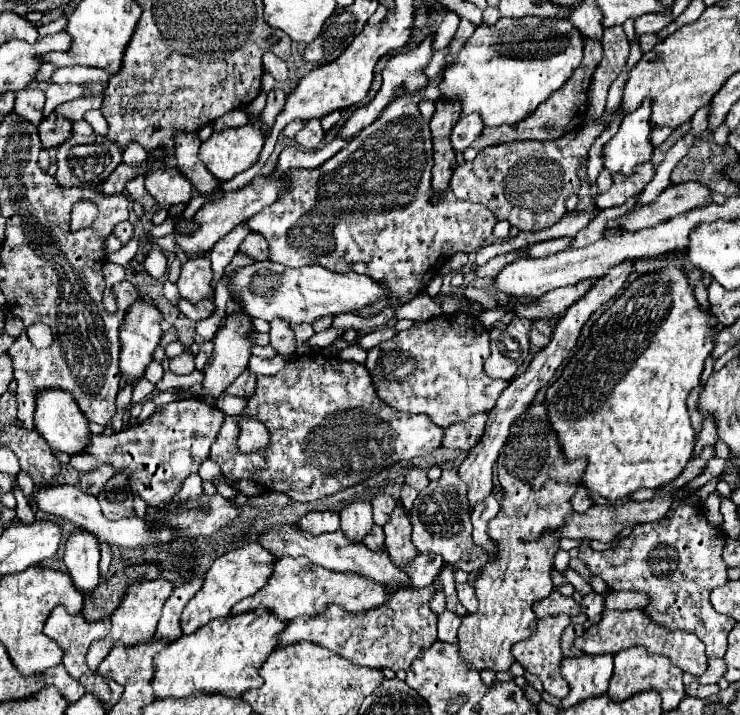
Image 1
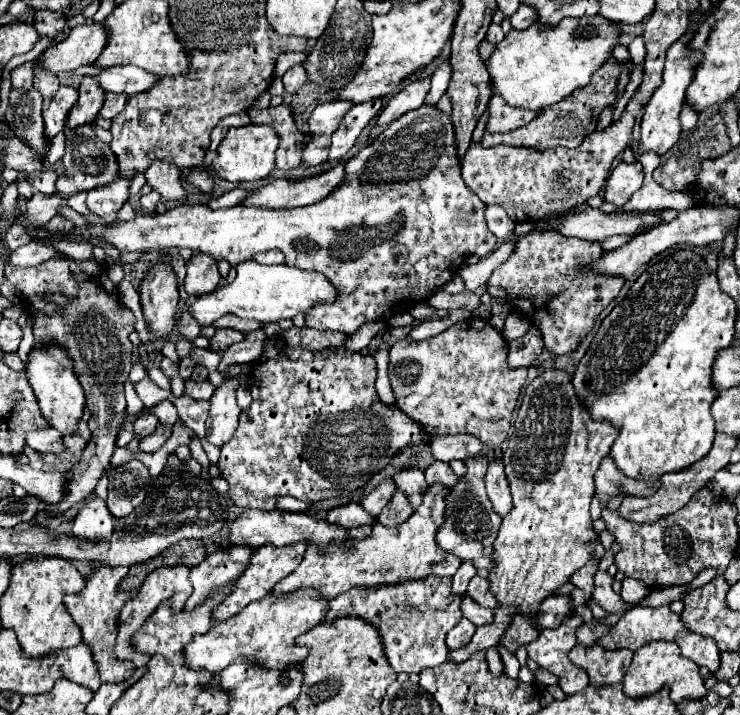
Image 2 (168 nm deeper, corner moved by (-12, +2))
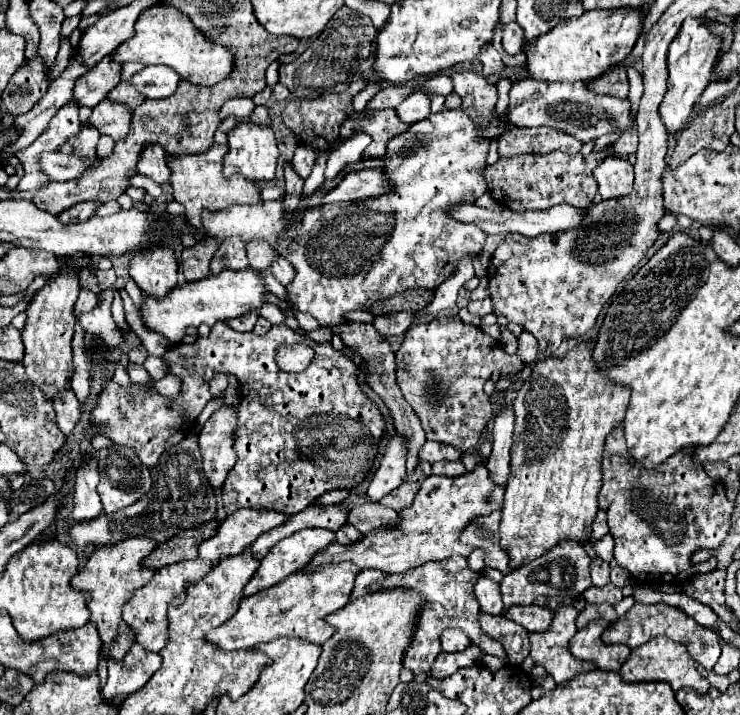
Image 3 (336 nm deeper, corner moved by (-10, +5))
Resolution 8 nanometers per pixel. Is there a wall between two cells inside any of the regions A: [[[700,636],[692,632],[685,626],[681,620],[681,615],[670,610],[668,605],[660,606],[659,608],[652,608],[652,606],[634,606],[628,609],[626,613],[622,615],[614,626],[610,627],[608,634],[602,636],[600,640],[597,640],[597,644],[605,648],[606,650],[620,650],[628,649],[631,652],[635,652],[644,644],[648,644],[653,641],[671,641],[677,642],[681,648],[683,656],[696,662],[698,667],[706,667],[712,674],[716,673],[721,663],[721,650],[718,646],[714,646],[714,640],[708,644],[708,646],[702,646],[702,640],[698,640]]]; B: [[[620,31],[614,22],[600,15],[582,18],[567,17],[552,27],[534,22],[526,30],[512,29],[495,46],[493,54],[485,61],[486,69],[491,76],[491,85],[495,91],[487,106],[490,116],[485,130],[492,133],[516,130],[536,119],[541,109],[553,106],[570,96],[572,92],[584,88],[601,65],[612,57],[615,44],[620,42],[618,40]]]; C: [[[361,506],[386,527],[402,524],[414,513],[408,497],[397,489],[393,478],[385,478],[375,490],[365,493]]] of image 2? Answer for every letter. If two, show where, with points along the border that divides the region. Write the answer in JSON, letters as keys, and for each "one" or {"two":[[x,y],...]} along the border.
{"A":"one","B":{"two":[[495,93],[498,92],[511,106],[527,108],[529,110],[540,110]]},"C":{"two":[[396,488],[387,504],[377,516]]}}

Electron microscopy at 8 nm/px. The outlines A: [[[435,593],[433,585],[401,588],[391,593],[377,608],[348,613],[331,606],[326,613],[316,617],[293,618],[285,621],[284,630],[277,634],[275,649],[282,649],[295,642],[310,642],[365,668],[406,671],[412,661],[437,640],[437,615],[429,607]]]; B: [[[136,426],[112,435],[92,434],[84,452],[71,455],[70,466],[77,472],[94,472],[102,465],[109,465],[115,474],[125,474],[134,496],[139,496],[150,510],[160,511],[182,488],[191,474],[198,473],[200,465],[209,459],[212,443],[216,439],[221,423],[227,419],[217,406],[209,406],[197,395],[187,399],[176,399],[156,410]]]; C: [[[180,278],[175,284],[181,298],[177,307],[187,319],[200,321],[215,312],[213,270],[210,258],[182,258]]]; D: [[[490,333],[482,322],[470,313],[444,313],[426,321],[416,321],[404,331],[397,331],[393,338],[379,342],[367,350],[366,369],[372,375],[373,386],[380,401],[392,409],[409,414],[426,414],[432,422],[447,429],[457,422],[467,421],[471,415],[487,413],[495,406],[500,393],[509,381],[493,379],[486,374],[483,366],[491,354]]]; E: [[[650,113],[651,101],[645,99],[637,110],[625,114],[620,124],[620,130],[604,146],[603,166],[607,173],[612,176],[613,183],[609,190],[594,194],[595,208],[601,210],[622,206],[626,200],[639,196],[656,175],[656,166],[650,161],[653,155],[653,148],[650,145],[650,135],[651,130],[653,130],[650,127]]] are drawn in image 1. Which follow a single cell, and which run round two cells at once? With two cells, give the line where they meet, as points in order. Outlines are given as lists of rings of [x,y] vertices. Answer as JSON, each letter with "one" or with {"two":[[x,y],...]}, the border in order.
{"A":"one","B":"one","C":{"two":[[181,298],[184,297],[190,302],[208,299],[213,303]]},"D":"one","E":{"two":[[649,161],[642,163],[629,176],[620,173],[612,176]]}}

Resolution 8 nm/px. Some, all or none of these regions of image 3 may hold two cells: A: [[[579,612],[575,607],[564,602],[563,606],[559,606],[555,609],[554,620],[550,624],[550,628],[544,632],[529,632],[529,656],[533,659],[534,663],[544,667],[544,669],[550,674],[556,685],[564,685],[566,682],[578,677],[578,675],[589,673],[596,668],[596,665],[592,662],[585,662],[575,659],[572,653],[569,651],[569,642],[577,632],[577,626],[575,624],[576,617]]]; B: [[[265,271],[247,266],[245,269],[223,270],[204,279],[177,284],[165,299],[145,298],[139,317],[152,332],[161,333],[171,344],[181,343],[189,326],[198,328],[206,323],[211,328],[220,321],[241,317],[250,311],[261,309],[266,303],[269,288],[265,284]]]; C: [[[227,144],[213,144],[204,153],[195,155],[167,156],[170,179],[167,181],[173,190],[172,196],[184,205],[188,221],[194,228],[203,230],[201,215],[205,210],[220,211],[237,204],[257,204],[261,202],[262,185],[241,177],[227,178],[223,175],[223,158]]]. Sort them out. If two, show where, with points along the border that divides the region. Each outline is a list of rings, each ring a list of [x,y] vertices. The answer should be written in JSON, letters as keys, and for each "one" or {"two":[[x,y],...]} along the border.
{"A":"one","B":"one","C":"one"}

